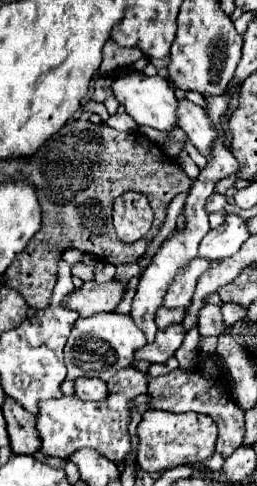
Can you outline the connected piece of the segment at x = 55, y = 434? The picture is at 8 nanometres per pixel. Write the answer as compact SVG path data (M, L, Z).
M130 366L124 368L114 376L114 380L108 380L108 396L100 402L84 402L76 396L62 396L54 400L44 400L38 406L36 416L36 430L40 434L42 446L40 452L44 456L56 456L56 458L68 458L78 448L94 448L102 452L112 462L124 462L130 454L130 410L128 400L136 398L138 394L146 394L148 374Z

